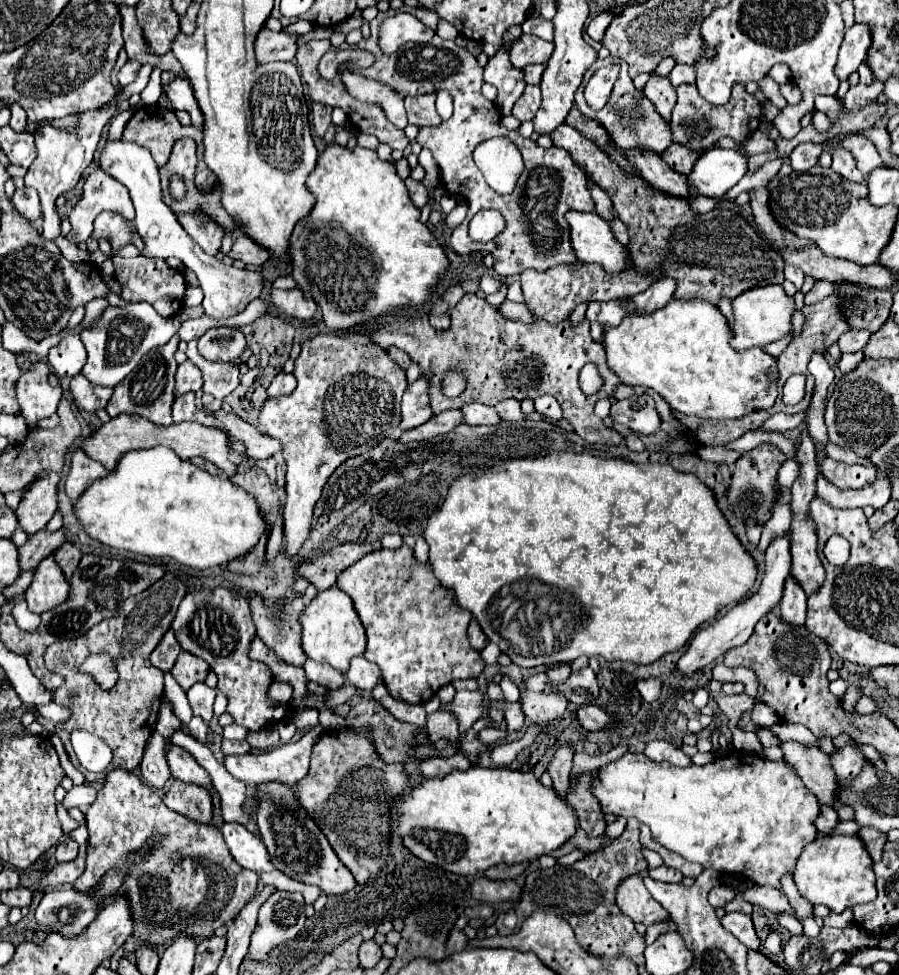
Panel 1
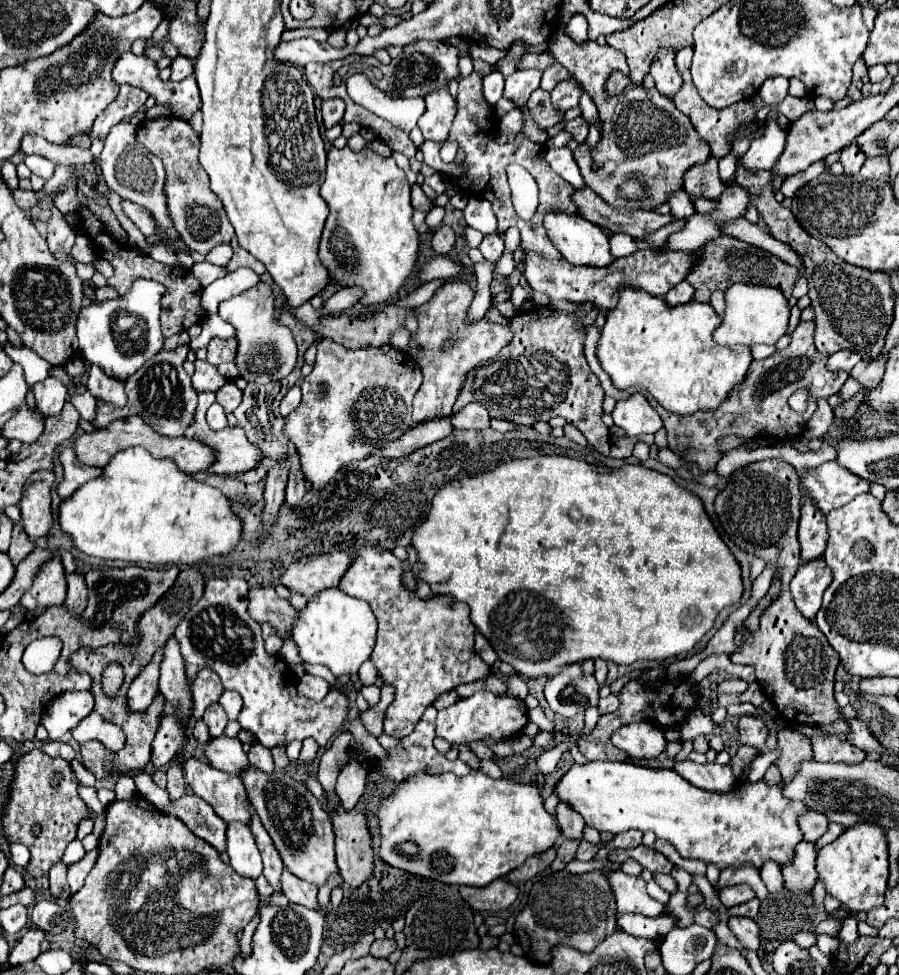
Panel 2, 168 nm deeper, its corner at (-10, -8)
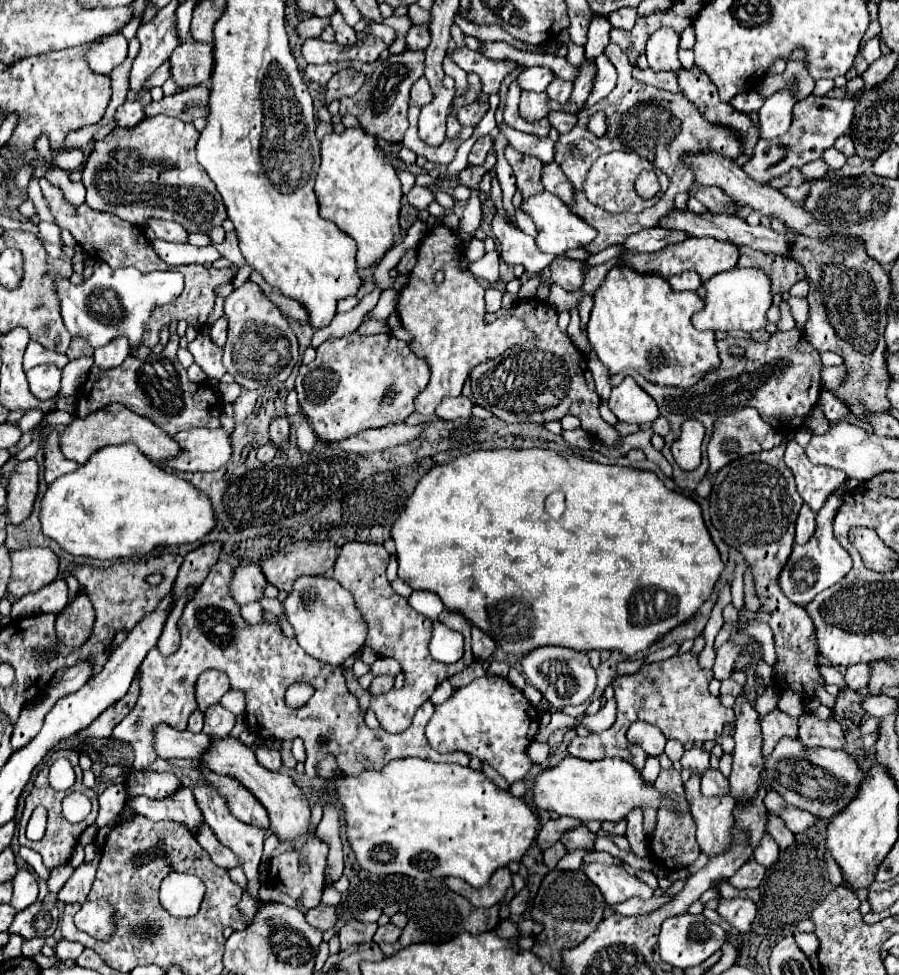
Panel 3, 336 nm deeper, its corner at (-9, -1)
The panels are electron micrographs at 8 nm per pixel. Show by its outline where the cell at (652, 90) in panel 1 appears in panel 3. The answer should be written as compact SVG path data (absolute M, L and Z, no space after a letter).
M657 29L647 41L647 61L655 71L675 71L681 67L679 57L679 33L673 29Z

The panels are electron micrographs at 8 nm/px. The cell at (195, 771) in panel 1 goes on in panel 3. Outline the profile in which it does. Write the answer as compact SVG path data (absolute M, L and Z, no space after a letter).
M201 767L201 773L205 775L209 785L215 785L215 789L219 789L223 797L227 797L229 809L239 821L261 829L269 829L269 817L265 807L243 785L239 785L239 781L231 777L219 777L217 773L209 773L209 769L203 769L203 767Z

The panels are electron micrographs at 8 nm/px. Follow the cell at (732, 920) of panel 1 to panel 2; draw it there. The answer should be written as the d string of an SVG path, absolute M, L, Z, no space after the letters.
M730 918L728 928L740 940L744 950L758 952L758 948L760 948L760 930L758 930L758 924L752 918Z

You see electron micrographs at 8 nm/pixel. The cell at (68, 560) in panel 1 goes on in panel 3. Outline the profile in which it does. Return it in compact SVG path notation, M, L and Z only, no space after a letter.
M81 591L71 605L67 605L67 613L61 613L57 617L55 629L57 629L57 637L73 649L79 649L93 631L93 623L95 623L95 609L89 601L89 597Z

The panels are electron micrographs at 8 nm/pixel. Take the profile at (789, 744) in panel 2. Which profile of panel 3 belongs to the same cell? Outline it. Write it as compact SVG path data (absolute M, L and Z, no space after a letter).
M773 709L761 719L761 731L763 731L763 755L767 755L781 737L797 737L797 719L789 717L779 709Z

